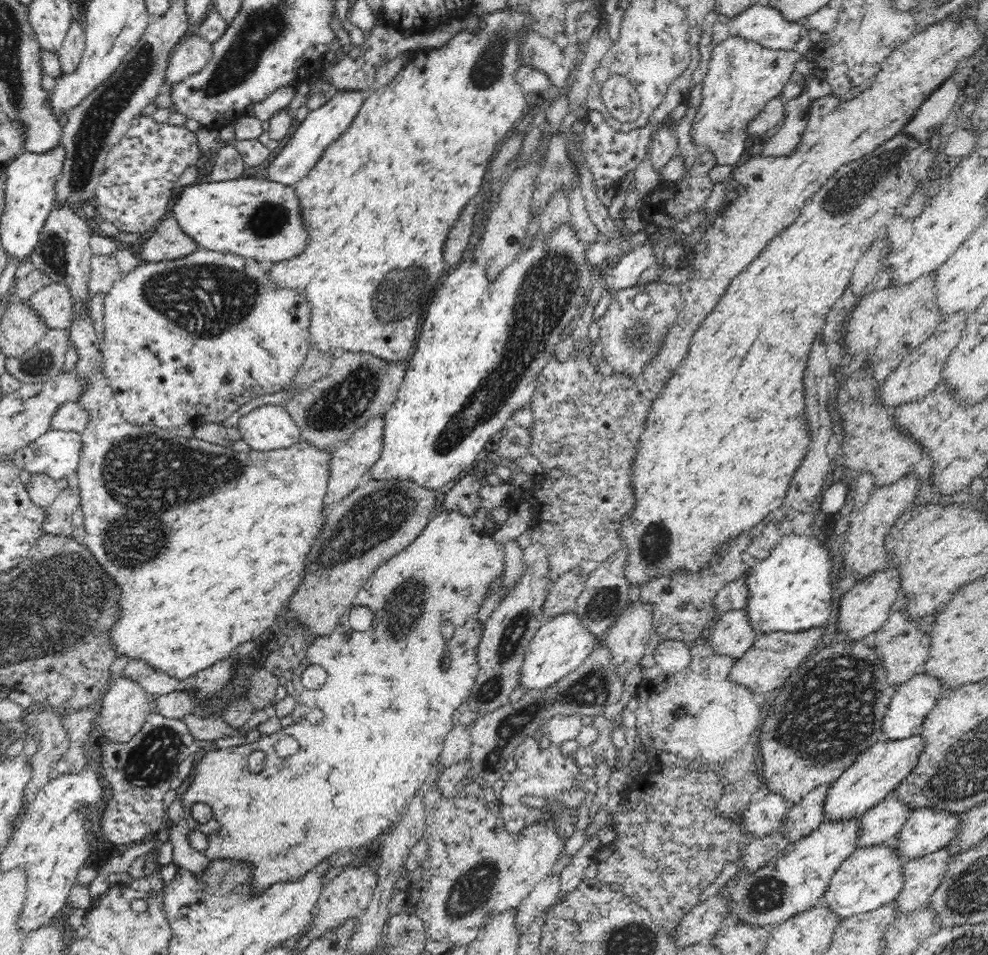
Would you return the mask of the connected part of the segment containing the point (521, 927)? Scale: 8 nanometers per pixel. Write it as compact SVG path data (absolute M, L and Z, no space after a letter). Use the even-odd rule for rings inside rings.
M550 872L536 883L534 890L517 907L515 923L519 932L524 932L544 908L548 908L556 902L558 892L560 892L558 886L560 886L560 873L553 872Z

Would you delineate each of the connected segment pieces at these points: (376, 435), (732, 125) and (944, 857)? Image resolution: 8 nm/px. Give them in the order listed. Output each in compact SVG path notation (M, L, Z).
M378 414L368 420L365 426L355 430L348 440L335 447L329 464L328 492L326 492L326 500L324 500L326 506L344 500L367 478L369 470L377 463L383 449L384 423L385 418Z
M730 36L724 42L714 46L708 72L702 81L702 103L693 124L692 136L694 136L696 144L700 148L714 153L717 164L736 165L743 154L744 142L749 137L746 133L746 124L764 108L764 104L768 100L778 97L784 86L792 81L791 78L798 61L805 60L814 63L816 57L817 52L813 46L805 53L798 53L794 50L774 50L766 48L756 41L748 41L748 39L738 36Z
M945 847L918 859L905 860L905 885L894 905L900 912L912 912L928 905L932 893L944 878L946 869L956 854Z

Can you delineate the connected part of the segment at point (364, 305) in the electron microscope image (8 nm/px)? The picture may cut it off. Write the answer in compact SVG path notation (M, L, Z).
M507 5L500 10L480 15L478 26L474 28L474 31L464 28L438 48L414 50L412 58L391 82L366 94L365 101L354 118L354 122L346 130L346 134L342 134L326 147L320 160L316 162L316 166L306 176L308 180L300 180L296 184L296 194L300 196L300 204L302 204L302 216L304 216L312 242L310 242L310 246L306 246L306 250L300 256L268 265L267 273L271 282L278 284L278 287L300 291L302 296L306 297L306 301L311 304L313 309L311 310L309 331L311 344L315 348L334 357L338 352L344 350L371 352L378 358L392 362L405 361L408 354L414 350L414 342L418 336L416 330L420 326L424 308L430 304L430 297L436 292L438 282L444 276L444 269L448 267L445 260L442 262L444 242L448 240L450 230L452 230L452 226L456 226L456 221L464 207L480 192L486 172L490 168L490 160L494 159L494 154L496 154L498 146L504 142L504 138L510 136L508 130L516 127L530 108L525 99L527 92L517 84L515 74L520 65L524 65L521 59L521 41L526 38L526 34L530 30L534 30L536 27L533 16L527 10L517 10L517 8Z

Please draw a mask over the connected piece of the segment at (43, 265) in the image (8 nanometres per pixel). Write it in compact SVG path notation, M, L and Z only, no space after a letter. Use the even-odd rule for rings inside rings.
M54 202L52 210L46 218L39 238L38 246L34 248L29 261L36 269L48 274L51 282L60 282L70 287L74 301L78 303L88 297L88 280L91 273L90 240L94 233L90 230L86 220L82 219L75 207L67 202Z

